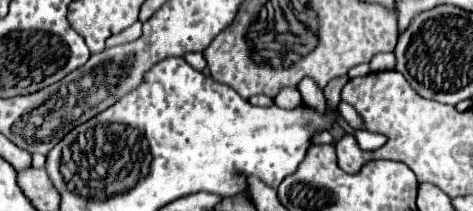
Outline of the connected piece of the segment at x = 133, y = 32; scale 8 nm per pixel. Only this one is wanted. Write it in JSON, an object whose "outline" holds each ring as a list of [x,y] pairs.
{"outline":[[[135,21],[129,29],[125,29],[123,33],[117,33],[113,37],[107,39],[107,47],[115,47],[115,45],[121,45],[121,43],[129,43],[129,41],[135,41],[137,37],[141,35],[141,21]]]}

